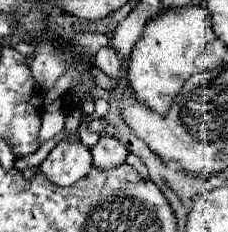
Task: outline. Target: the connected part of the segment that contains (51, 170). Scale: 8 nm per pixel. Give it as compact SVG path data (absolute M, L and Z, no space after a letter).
M61 141L41 163L41 171L55 185L73 185L91 171L91 149L81 141Z

